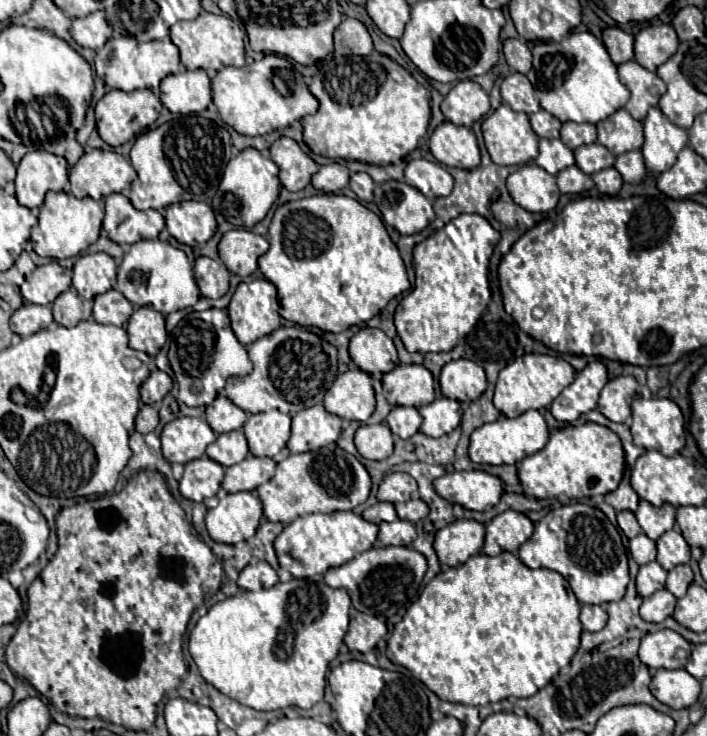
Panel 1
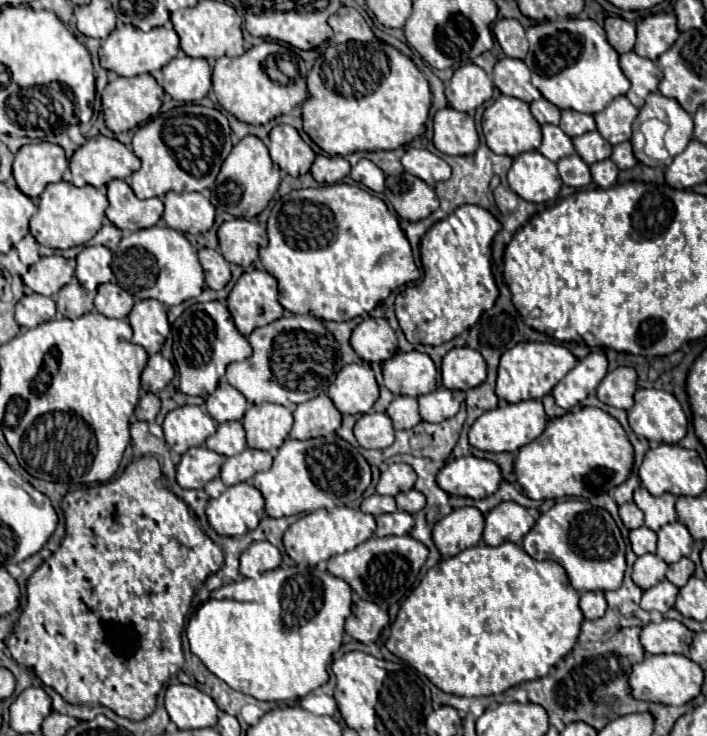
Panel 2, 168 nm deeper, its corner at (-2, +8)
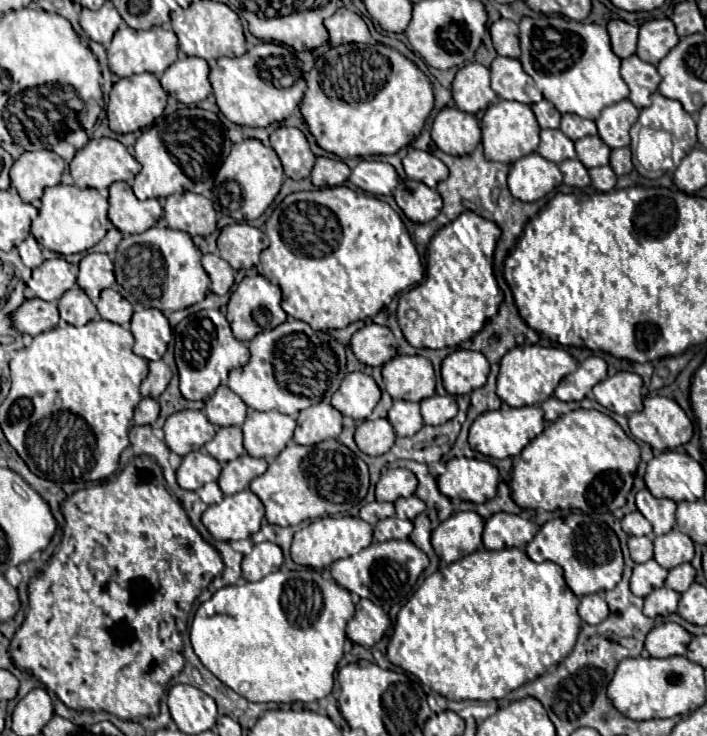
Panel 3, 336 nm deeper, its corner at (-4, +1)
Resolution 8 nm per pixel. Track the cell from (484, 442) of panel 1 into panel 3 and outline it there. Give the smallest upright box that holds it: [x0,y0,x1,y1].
[468,403,544,459]

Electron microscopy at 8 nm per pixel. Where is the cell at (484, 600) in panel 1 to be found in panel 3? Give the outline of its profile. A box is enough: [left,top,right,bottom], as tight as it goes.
[386,547,580,701]

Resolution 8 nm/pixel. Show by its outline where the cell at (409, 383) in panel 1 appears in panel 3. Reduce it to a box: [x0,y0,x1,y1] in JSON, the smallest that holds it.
[382,355,434,401]

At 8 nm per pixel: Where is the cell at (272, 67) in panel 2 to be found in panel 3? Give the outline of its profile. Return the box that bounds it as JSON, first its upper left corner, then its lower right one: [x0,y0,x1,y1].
[210,19,306,127]

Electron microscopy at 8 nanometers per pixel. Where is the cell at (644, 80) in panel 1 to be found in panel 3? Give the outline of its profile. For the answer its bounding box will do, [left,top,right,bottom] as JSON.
[620,55,660,109]

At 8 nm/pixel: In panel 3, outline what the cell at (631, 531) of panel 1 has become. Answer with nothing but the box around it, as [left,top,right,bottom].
[622,511,652,537]

